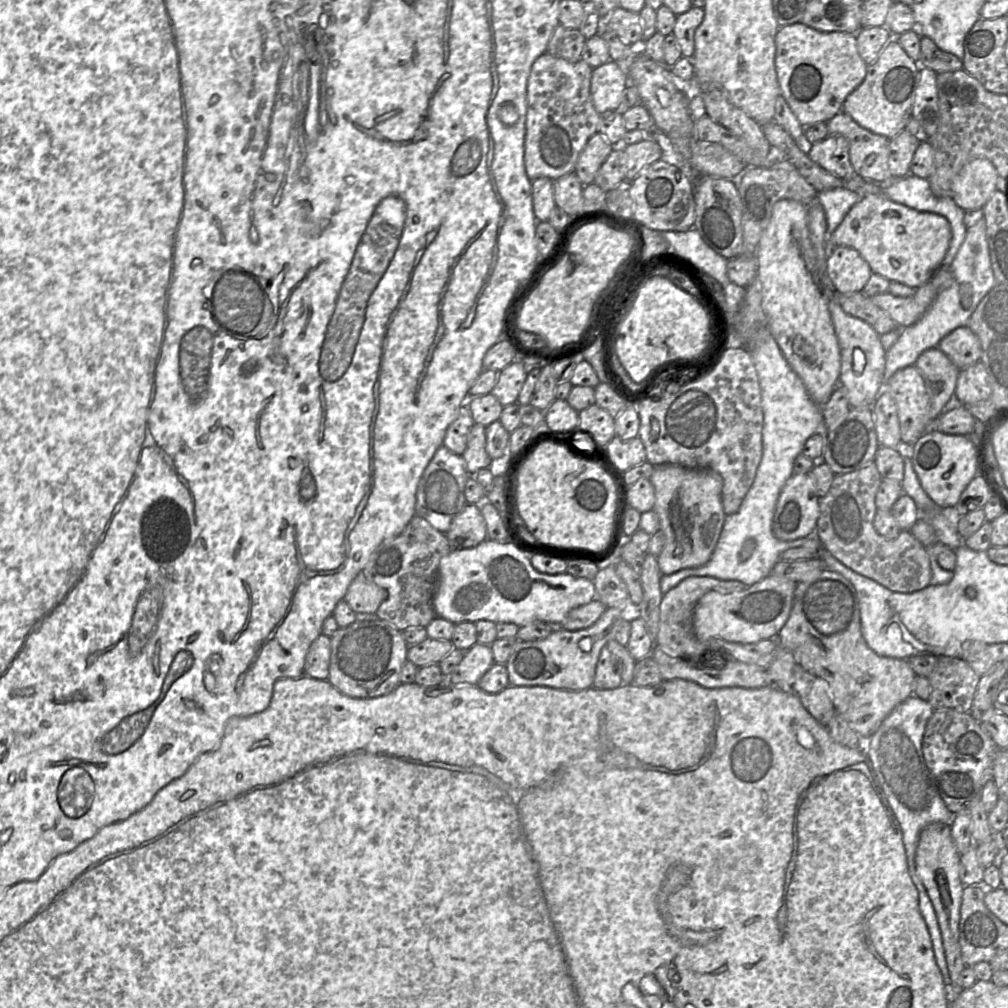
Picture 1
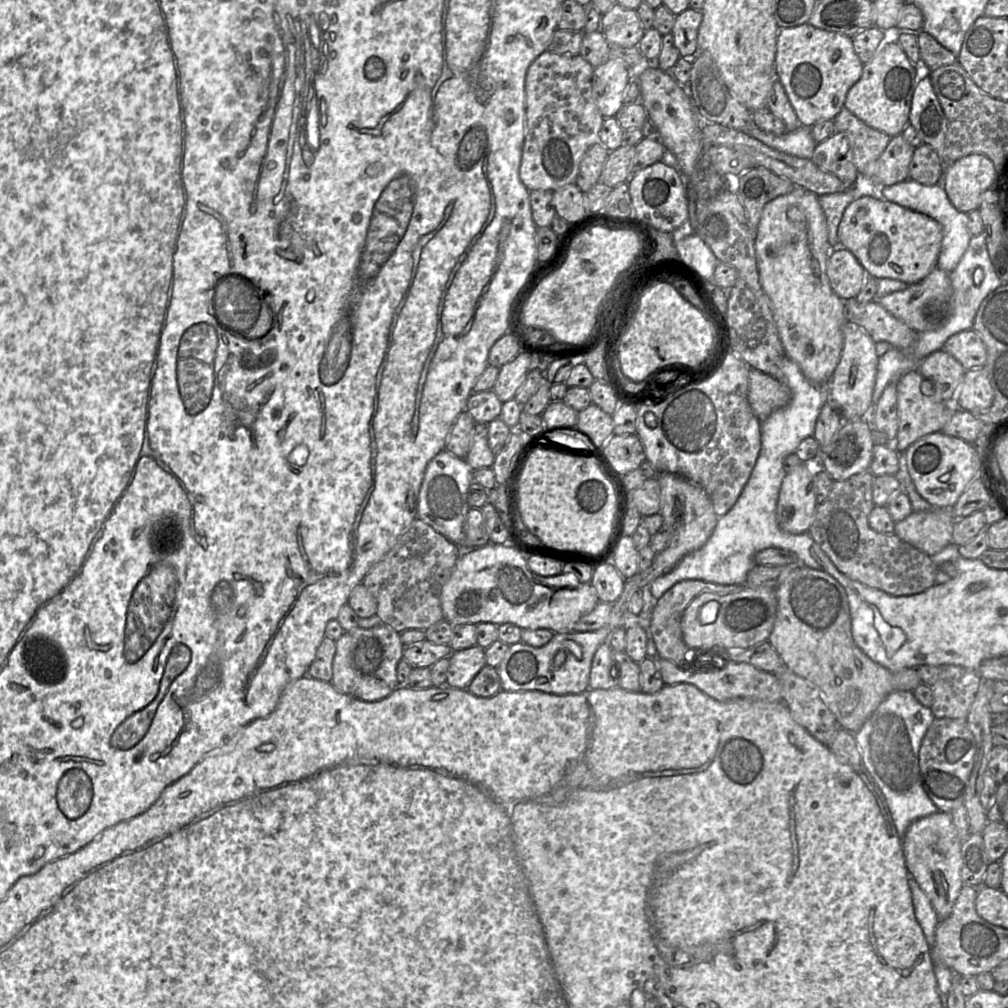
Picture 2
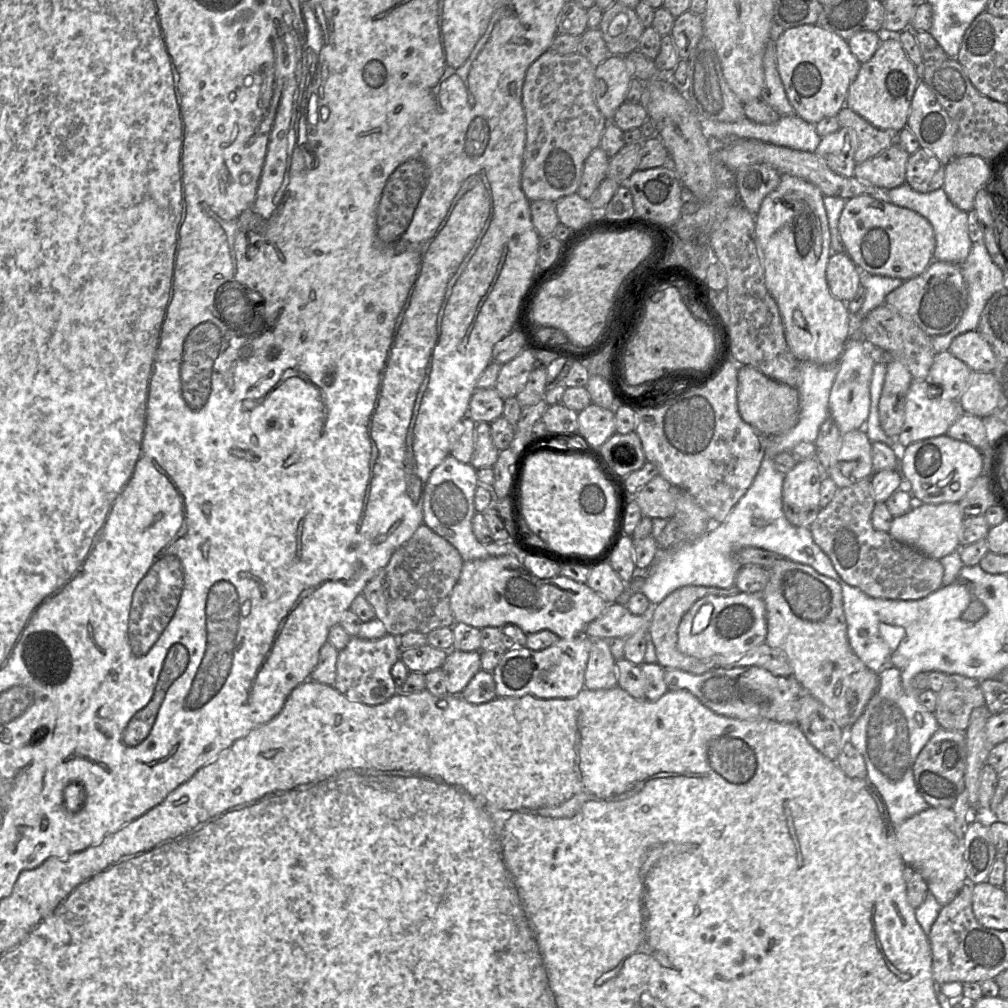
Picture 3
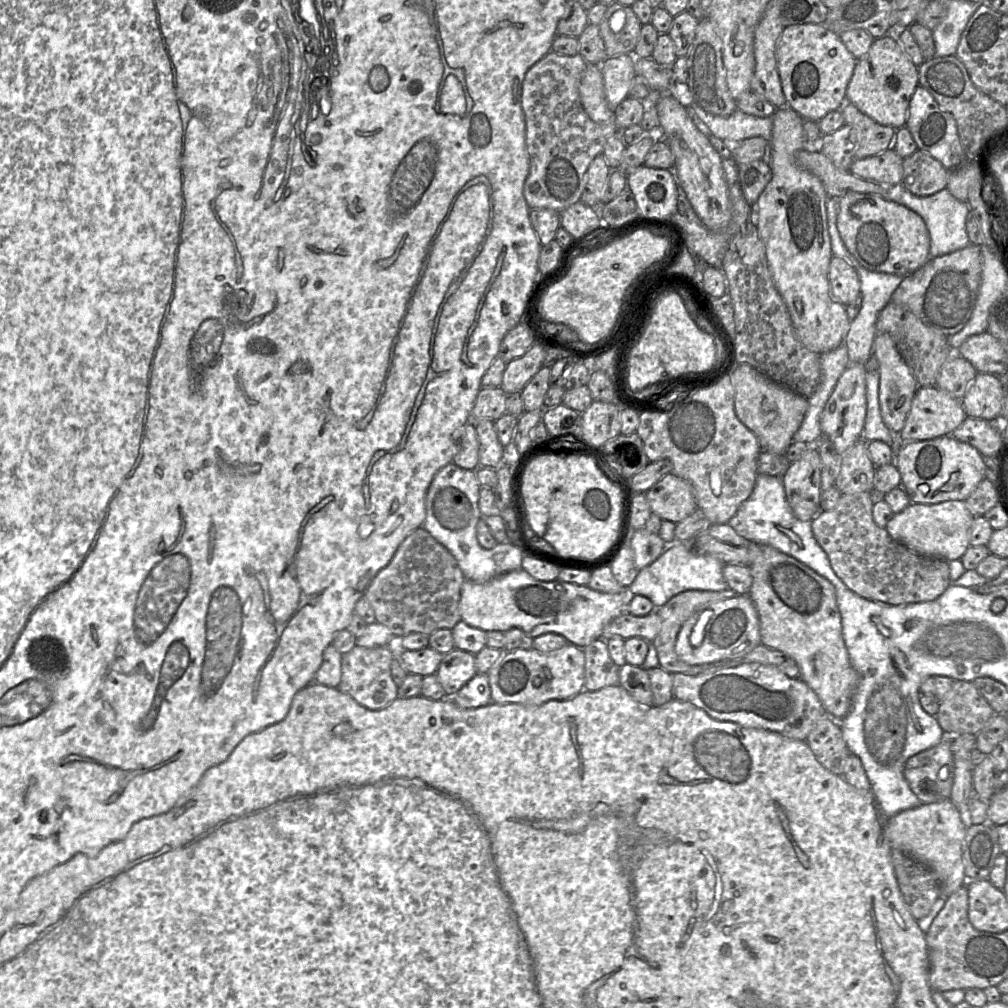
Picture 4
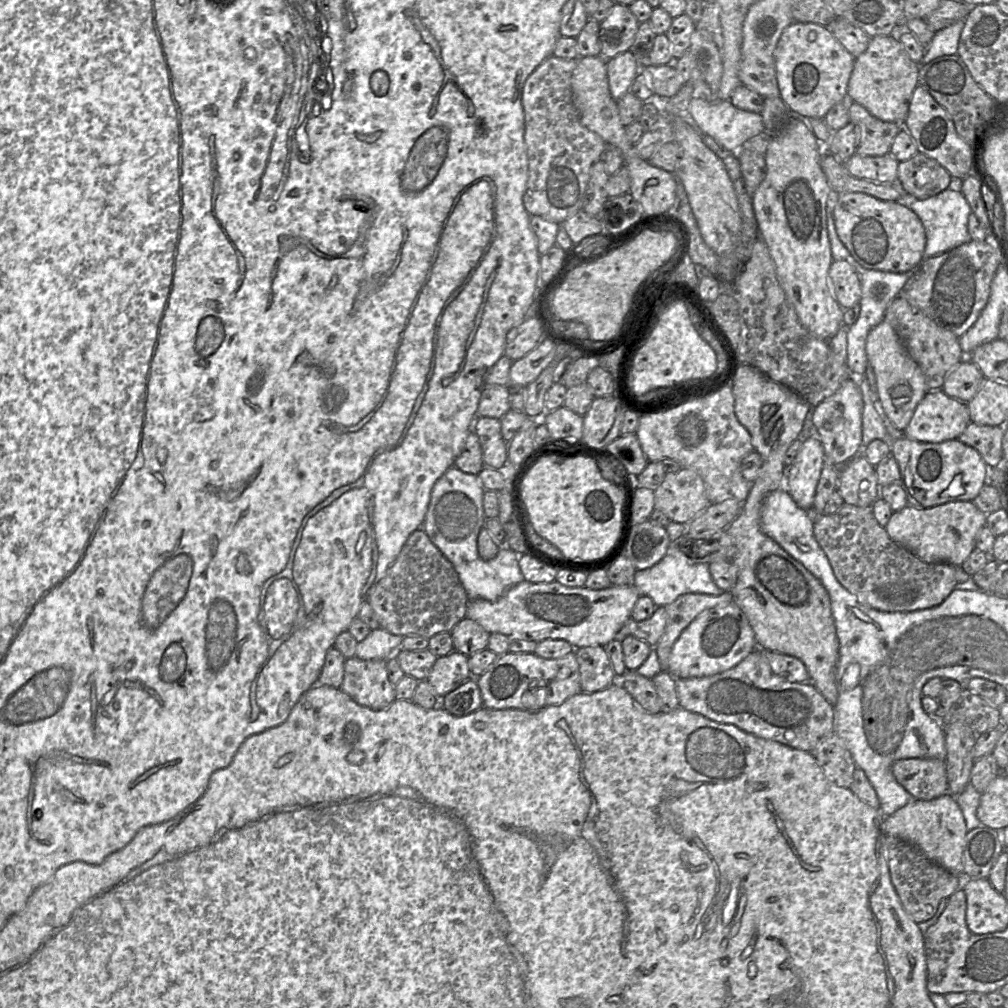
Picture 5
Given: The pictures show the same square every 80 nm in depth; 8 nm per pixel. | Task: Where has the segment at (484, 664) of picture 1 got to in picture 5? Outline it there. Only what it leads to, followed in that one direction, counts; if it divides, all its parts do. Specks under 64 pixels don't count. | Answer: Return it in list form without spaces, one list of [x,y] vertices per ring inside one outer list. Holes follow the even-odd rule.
[[[453,650],[436,659],[427,681],[439,696],[445,696],[471,677],[468,656]]]

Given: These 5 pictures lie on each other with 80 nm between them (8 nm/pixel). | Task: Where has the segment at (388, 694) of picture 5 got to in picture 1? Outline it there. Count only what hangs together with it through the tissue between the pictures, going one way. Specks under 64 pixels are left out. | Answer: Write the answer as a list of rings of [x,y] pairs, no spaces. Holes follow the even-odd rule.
[[[381,620],[359,621],[339,627],[330,637],[331,654],[328,681],[341,693],[355,698],[390,694],[400,684],[400,672],[407,661],[409,645],[391,623]]]

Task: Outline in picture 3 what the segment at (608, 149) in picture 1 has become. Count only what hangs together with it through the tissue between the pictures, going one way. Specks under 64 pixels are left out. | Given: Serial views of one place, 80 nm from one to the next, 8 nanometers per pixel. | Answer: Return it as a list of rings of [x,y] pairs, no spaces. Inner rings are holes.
[[[598,147],[586,159],[580,178],[577,194],[589,200],[598,186],[608,176],[609,157],[605,151]]]

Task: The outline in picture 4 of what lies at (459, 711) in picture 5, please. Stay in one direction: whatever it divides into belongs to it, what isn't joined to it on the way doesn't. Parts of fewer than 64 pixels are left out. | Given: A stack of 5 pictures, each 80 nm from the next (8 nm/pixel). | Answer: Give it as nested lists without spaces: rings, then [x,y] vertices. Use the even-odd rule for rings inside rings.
[[[476,673],[460,690],[448,695],[447,700],[464,709],[477,708],[491,703],[487,673]]]

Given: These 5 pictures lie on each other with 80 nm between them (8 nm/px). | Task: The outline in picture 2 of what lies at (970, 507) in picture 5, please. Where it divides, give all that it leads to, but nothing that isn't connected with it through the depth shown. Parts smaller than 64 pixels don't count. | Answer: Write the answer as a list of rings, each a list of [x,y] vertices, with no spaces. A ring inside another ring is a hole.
[[[952,508],[913,511],[902,521],[895,523],[894,534],[932,556],[952,543],[955,521]]]

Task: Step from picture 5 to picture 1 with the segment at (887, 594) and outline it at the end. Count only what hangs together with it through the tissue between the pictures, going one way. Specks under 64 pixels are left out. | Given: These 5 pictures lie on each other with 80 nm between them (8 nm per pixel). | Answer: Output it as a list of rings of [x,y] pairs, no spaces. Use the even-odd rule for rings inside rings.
[[[874,462],[859,470],[837,474],[826,495],[819,498],[819,517],[815,536],[842,564],[868,577],[891,591],[911,593],[930,585],[932,571],[924,547],[910,531],[903,531],[894,539],[880,535],[873,526],[877,511],[875,497],[882,477]]]

